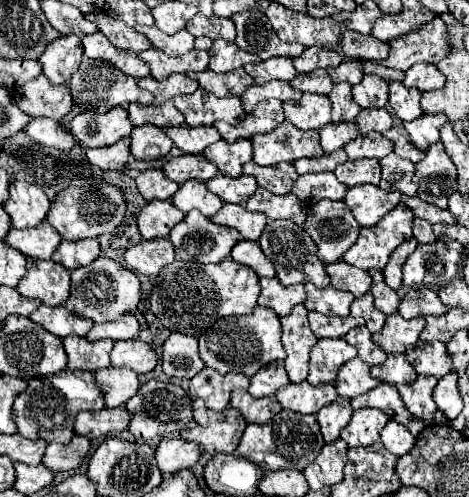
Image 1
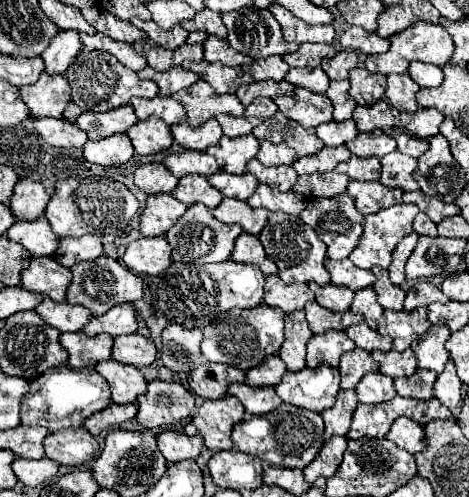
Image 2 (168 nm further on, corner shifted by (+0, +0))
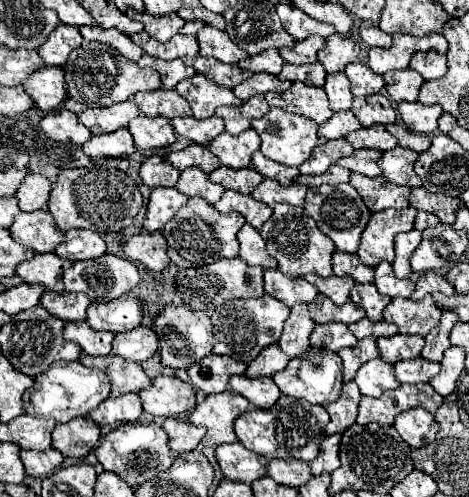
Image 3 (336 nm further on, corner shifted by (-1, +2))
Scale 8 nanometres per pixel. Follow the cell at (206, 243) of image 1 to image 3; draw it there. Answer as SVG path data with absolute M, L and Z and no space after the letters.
M188 198L188 202L176 212L176 216L162 230L168 242L168 256L170 252L216 252L216 262L222 258L236 258L238 256L236 234L244 226L244 222L246 222L244 216L238 212L220 214L206 200Z

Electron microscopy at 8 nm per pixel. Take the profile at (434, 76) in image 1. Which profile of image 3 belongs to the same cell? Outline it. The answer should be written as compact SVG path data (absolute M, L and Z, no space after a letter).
M436 50L416 52L410 60L410 68L420 72L424 80L436 80L446 74L446 56Z

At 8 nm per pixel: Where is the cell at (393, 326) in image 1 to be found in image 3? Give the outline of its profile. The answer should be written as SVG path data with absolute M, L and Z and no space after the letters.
M432 296L422 300L410 298L392 298L392 302L384 310L384 320L398 326L400 334L420 334L426 336L434 324L440 320L440 308L436 306Z

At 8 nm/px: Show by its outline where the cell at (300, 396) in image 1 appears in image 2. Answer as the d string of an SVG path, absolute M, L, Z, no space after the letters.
M319 366L317 370L305 368L299 372L287 372L275 386L277 396L293 406L323 412L333 406L339 392L339 370L331 366Z

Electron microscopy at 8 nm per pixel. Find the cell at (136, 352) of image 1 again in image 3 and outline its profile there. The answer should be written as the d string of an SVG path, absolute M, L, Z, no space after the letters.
M138 326L130 332L116 334L112 344L112 354L122 356L132 362L144 362L158 350L158 338L154 330L146 326Z

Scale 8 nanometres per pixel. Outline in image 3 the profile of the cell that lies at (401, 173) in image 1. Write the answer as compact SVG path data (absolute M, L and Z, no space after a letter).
M396 146L396 148L382 154L382 158L380 158L382 174L390 182L400 184L400 186L408 186L408 188L420 186L422 180L418 180L418 174L414 172L416 158L418 158L418 152L414 152L410 148Z

